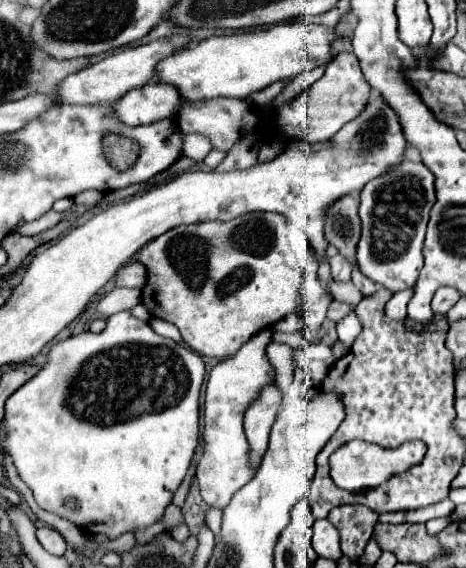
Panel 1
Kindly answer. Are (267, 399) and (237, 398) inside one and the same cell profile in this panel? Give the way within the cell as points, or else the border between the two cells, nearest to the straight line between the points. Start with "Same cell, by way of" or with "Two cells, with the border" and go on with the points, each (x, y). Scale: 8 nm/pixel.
Two cells, with the border (257, 468), (255, 465), (252, 465), (250, 443), (248, 443), (243, 430), (243, 420), (246, 409), (256, 400), (262, 387), (273, 383)

